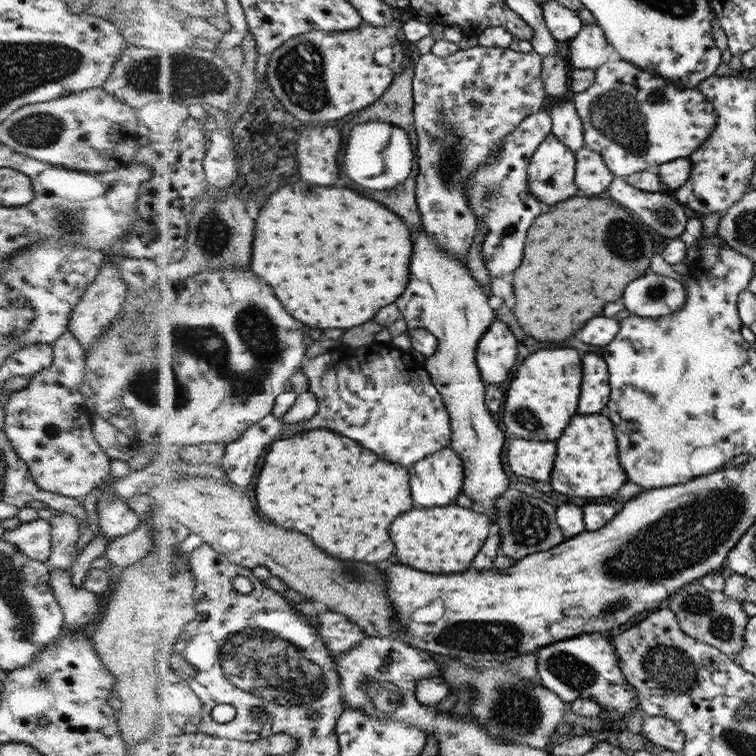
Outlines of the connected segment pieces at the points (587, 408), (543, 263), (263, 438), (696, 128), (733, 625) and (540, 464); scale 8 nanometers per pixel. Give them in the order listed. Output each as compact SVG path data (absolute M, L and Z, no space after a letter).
M599 352L584 356L584 392L579 402L580 414L599 413L611 400L610 370L606 364Z
M577 195L576 198L569 198L567 201L552 206L552 210L548 214L544 214L544 218L536 218L536 226L532 226L532 230L528 230L528 250L524 250L524 266L520 266L520 270L516 270L516 274L514 274L516 318L526 334L530 334L536 340L566 340L576 330L580 330L586 320L600 316L606 302L616 302L622 296L624 288L632 280L642 278L644 274L652 272L652 258L656 258L656 234L641 221L640 217L636 218L636 213L632 214L632 210L624 210L624 206L618 206L618 204L610 199L604 200L597 197L594 199L592 196Z
M272 413L253 424L238 442L227 445L227 455L222 462L223 469L229 474L234 486L245 489L252 484L266 446L279 441L289 425L304 425L304 422L288 424Z
M620 58L608 60L597 68L594 82L584 92L571 95L571 99L583 121L586 146L600 154L614 177L626 178L631 174L655 170L666 162L691 156L707 142L719 120L715 106L698 87L682 88L677 81L650 74Z
M697 582L684 585L665 603L670 610L677 614L679 625L692 638L715 646L733 658L733 654L744 648L743 634L749 616L737 600L728 598L723 591L712 591Z
M513 438L506 452L512 472L534 480L549 480L556 458L556 442L534 442Z

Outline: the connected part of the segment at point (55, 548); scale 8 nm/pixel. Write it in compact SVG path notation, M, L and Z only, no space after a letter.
M60 513L51 521L51 555L48 566L50 570L68 569L77 556L76 541L80 534L79 518Z

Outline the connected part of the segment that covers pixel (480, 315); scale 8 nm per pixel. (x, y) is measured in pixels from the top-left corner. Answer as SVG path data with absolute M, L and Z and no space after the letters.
M420 227L412 235L412 276L406 293L398 301L398 306L407 321L408 331L404 332L394 344L402 348L409 347L409 330L421 328L431 331L439 341L438 352L426 358L426 367L432 373L434 385L438 388L447 405L451 417L451 443L463 459L466 478L463 480L463 491L474 504L486 505L492 508L493 531L484 541L483 548L472 561L472 568L476 570L492 569L496 558L500 555L503 536L498 532L496 499L508 491L508 474L500 466L500 456L504 448L504 434L490 416L490 410L484 406L484 381L482 371L476 366L478 360L479 341L487 332L489 326L496 320L495 311L488 305L489 296L470 274L467 263L460 257L450 255L438 247L430 234Z

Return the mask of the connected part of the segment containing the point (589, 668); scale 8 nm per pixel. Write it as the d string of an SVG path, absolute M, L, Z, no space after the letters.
M584 633L551 642L534 652L541 684L558 694L565 704L589 698L608 712L611 721L623 720L638 708L637 692L627 682L609 633Z

